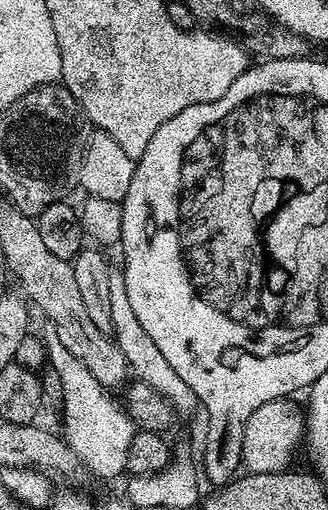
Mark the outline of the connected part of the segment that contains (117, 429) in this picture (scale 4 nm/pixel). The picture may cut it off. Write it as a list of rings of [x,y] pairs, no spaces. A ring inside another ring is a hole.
[[[59,345],[54,350],[48,350],[48,360],[50,366],[54,368],[60,390],[62,392],[62,412],[64,420],[63,437],[69,443],[73,452],[81,459],[83,467],[100,477],[108,480],[116,477],[120,472],[126,470],[128,448],[136,433],[133,419],[126,413],[125,409],[118,407],[110,400],[106,392],[93,388],[91,383],[76,365],[71,353],[66,348]],[[74,394],[80,394],[74,398]],[[84,402],[84,408],[82,408]]]

